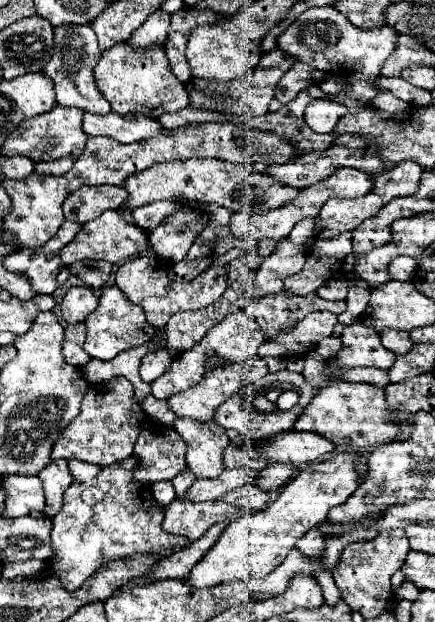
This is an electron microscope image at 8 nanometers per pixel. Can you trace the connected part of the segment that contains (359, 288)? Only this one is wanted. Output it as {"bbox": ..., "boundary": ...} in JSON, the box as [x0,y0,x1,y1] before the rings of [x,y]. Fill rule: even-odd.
{"bbox":[337,280,371,324],"boundary":[[[349,280],[349,294],[347,294],[347,310],[343,314],[337,316],[339,324],[353,324],[359,314],[365,310],[365,306],[369,304],[369,294],[371,290],[367,288],[367,284],[363,284],[363,280]]]}

